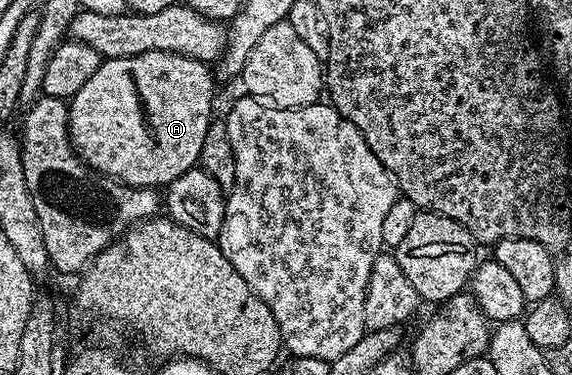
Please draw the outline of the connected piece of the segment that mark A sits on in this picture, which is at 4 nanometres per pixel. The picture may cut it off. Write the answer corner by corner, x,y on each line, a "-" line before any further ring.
169,51
100,60
97,72
69,101
72,147
90,169
123,185
135,185
138,189
170,185
173,179
199,164
201,143
205,143
205,131
211,126
211,104
215,101
215,81
207,69
210,68
204,62

